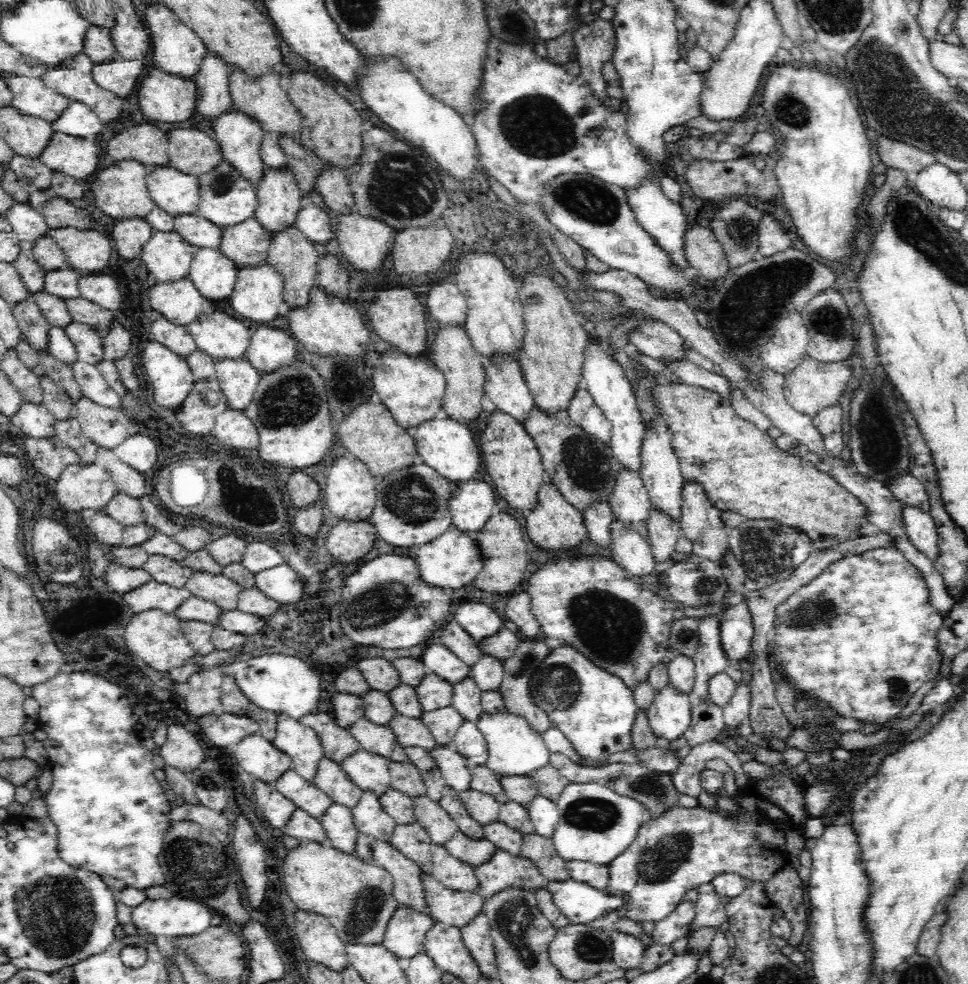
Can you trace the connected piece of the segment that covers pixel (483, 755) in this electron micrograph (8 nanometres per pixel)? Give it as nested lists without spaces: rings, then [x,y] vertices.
[[[464,721],[460,725],[455,734],[453,747],[464,756],[471,768],[487,762],[489,755],[487,742],[475,722]]]

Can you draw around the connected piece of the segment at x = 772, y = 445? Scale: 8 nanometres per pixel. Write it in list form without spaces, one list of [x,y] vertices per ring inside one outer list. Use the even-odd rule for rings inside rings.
[[[656,383],[651,390],[655,406],[662,409],[673,434],[672,446],[679,460],[684,480],[699,482],[710,503],[720,511],[736,512],[747,520],[776,520],[785,526],[800,528],[812,540],[813,550],[824,550],[862,537],[861,520],[869,519],[868,508],[846,488],[817,469],[805,458],[782,452],[768,433],[759,430],[754,423],[742,419],[734,411],[730,399],[700,386],[684,383]]]

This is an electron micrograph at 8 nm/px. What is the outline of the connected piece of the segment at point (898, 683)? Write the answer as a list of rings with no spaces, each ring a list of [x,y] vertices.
[[[896,547],[873,548],[863,553],[853,553],[851,556],[842,557],[830,562],[818,576],[812,578],[808,584],[801,585],[794,593],[790,593],[784,601],[776,606],[776,636],[774,636],[774,652],[776,658],[782,662],[782,670],[808,696],[822,700],[824,706],[846,718],[860,718],[870,724],[880,724],[896,718],[914,696],[914,692],[928,680],[934,680],[940,674],[942,664],[942,651],[940,651],[939,630],[943,627],[944,615],[940,615],[932,603],[924,575],[910,561],[906,560],[902,552]]]

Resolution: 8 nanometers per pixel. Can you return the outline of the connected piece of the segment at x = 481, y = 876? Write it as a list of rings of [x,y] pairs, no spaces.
[[[496,848],[496,852],[475,869],[479,884],[474,892],[485,899],[494,896],[508,885],[520,885],[535,891],[547,883],[540,869],[530,859],[512,856],[500,848]]]

